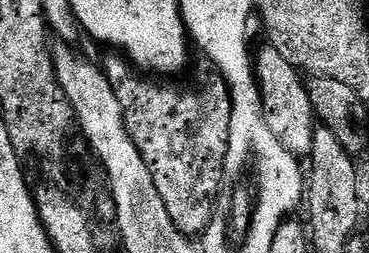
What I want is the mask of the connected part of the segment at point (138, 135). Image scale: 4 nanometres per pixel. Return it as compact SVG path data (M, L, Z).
M115 52L102 59L101 65L123 109L127 131L153 172L157 192L161 192L173 224L181 233L196 236L215 214L215 201L227 170L231 94L225 80L210 72L200 80L199 90L186 90L183 86L158 86L154 77L140 76L126 57Z

